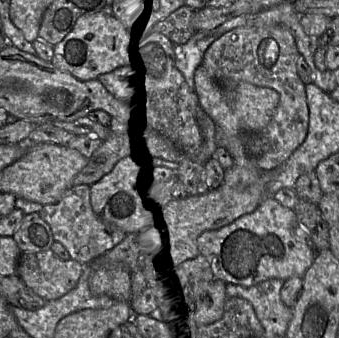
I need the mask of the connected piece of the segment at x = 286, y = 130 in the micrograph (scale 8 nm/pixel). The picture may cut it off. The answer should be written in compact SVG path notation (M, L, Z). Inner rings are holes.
M285 25L234 28L212 44L204 55L202 65L220 85L248 82L271 88L279 94L279 105L268 125L258 133L242 137L248 154L260 170L272 170L284 163L307 137L309 108L305 85L296 67L300 56L295 38Z

